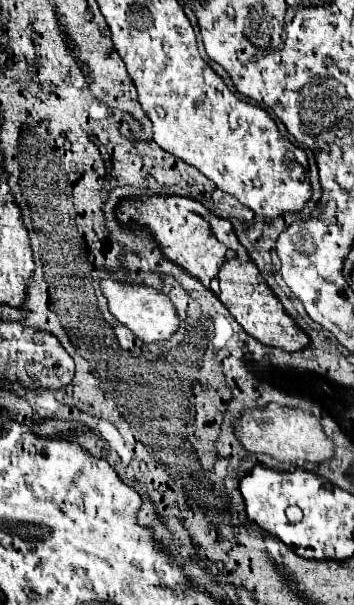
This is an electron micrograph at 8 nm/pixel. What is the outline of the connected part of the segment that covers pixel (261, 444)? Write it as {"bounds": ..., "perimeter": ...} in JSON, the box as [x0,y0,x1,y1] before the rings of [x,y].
{"bounds":[236,403,334,463],"perimeter":[[[270,403],[266,409],[248,411],[236,419],[236,435],[250,453],[266,453],[280,463],[324,463],[334,457],[334,441],[324,433],[320,421],[310,411],[302,411],[298,407]]]}

